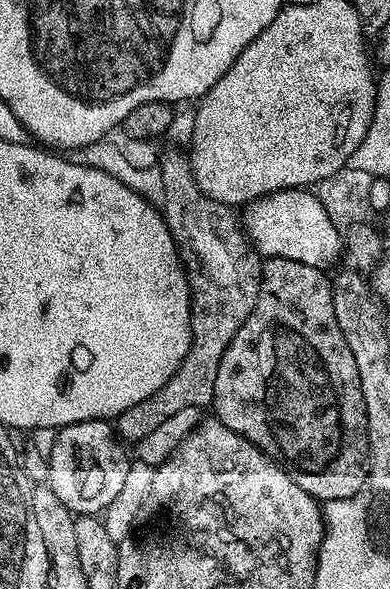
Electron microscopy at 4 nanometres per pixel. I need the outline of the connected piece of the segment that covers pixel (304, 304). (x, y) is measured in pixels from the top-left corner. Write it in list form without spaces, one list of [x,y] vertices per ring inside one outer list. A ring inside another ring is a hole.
[[[272,256],[263,260],[263,281],[259,287],[259,297],[255,303],[253,325],[255,324],[255,352],[235,352],[228,350],[221,358],[221,366],[217,366],[217,382],[213,382],[213,398],[210,407],[215,408],[214,419],[220,420],[229,430],[241,434],[281,465],[287,473],[312,496],[314,500],[326,502],[337,498],[353,498],[353,494],[364,491],[369,484],[369,453],[367,451],[367,407],[361,390],[361,374],[357,366],[357,358],[353,358],[353,350],[349,350],[349,342],[345,342],[345,334],[341,326],[337,326],[337,314],[333,310],[333,294],[331,280],[322,268],[305,266],[305,262],[293,262],[289,258]]]

